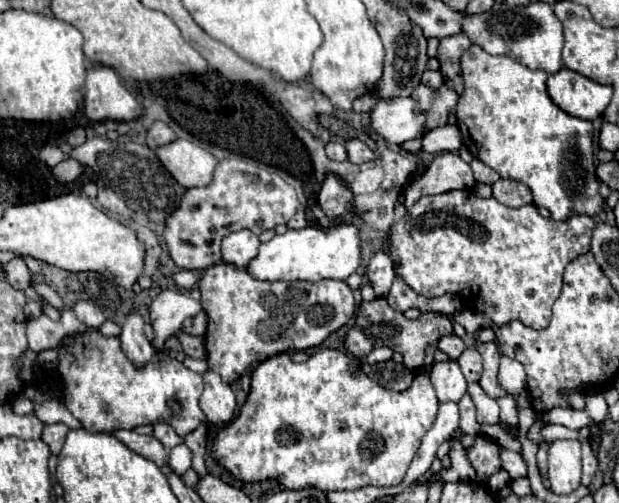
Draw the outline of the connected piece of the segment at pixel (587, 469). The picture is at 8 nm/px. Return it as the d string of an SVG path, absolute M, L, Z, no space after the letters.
M588 442L582 443L582 466L581 484L588 486L599 467L597 457L593 454Z

